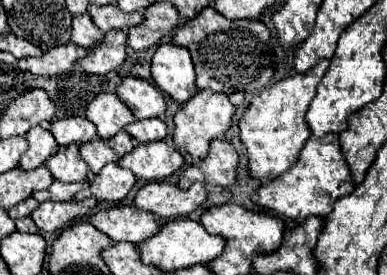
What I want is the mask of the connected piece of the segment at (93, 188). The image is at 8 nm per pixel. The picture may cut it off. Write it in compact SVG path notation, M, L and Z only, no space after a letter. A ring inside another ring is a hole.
M106 164L100 172L94 174L94 178L90 178L88 188L76 194L76 200L94 196L96 200L118 202L130 192L134 182L136 182L136 176L130 170L124 170L118 164Z

